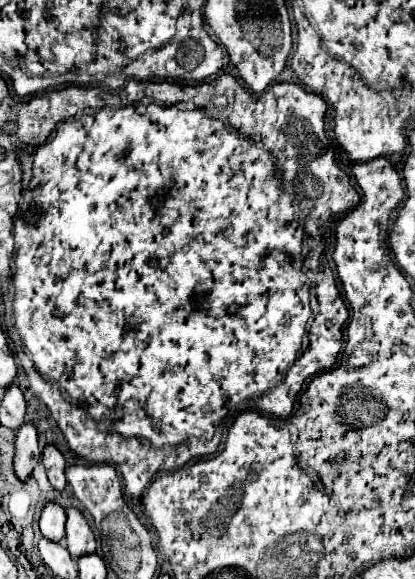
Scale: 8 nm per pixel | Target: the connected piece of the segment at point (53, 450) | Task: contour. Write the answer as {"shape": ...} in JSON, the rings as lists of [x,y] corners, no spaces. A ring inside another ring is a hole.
{"shape":[[[45,445],[41,459],[43,459],[43,465],[47,469],[47,477],[49,477],[51,485],[55,489],[63,489],[65,483],[67,483],[67,479],[65,479],[65,457],[63,457],[63,453],[57,447],[53,447],[53,445]]]}

